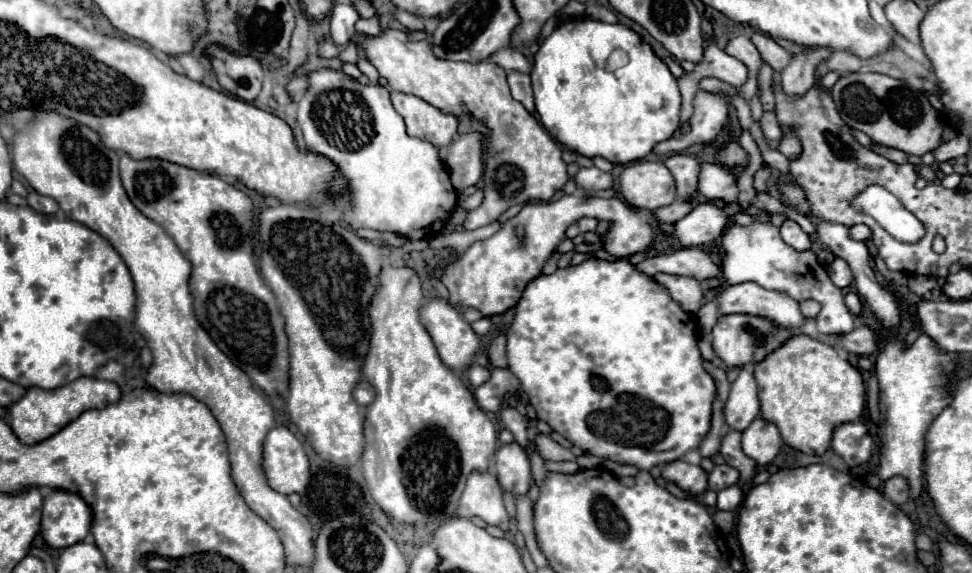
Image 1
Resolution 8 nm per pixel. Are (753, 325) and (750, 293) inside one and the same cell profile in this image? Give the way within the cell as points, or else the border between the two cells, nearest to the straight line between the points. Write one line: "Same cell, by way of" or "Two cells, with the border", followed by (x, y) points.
Two cells, with the border (720, 315), (748, 314), (760, 316), (770, 320), (770, 323), (775, 324), (779, 328), (791, 329), (797, 332)

